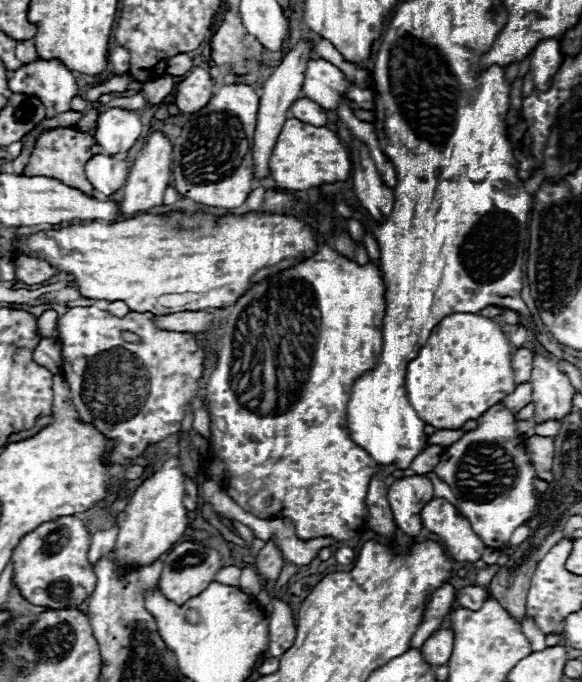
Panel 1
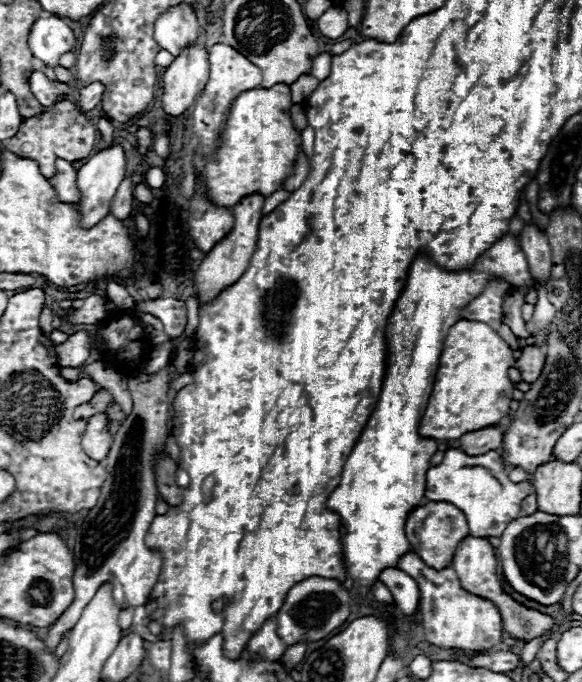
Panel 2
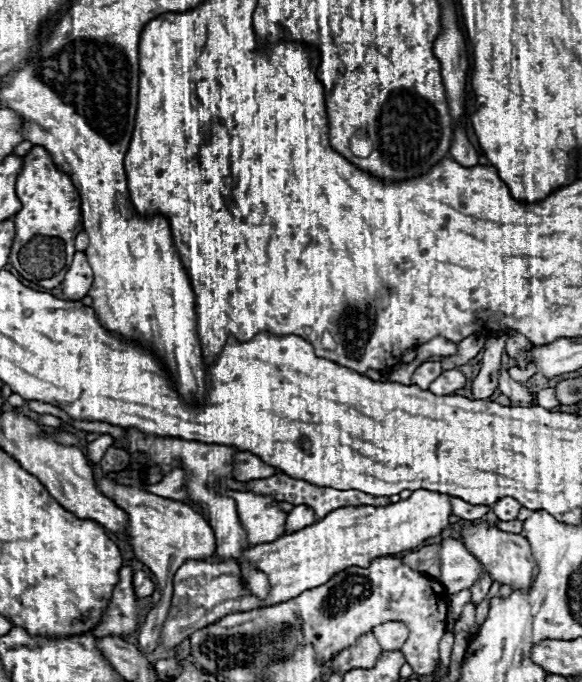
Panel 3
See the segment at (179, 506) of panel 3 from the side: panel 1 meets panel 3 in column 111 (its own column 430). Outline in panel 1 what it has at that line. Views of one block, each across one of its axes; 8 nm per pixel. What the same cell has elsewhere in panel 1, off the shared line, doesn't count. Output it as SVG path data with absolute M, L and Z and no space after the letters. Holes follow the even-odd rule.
M404 476L392 482L388 488L388 504L392 508L394 522L404 534L412 538L420 534L420 510L432 496L432 482L426 476Z

